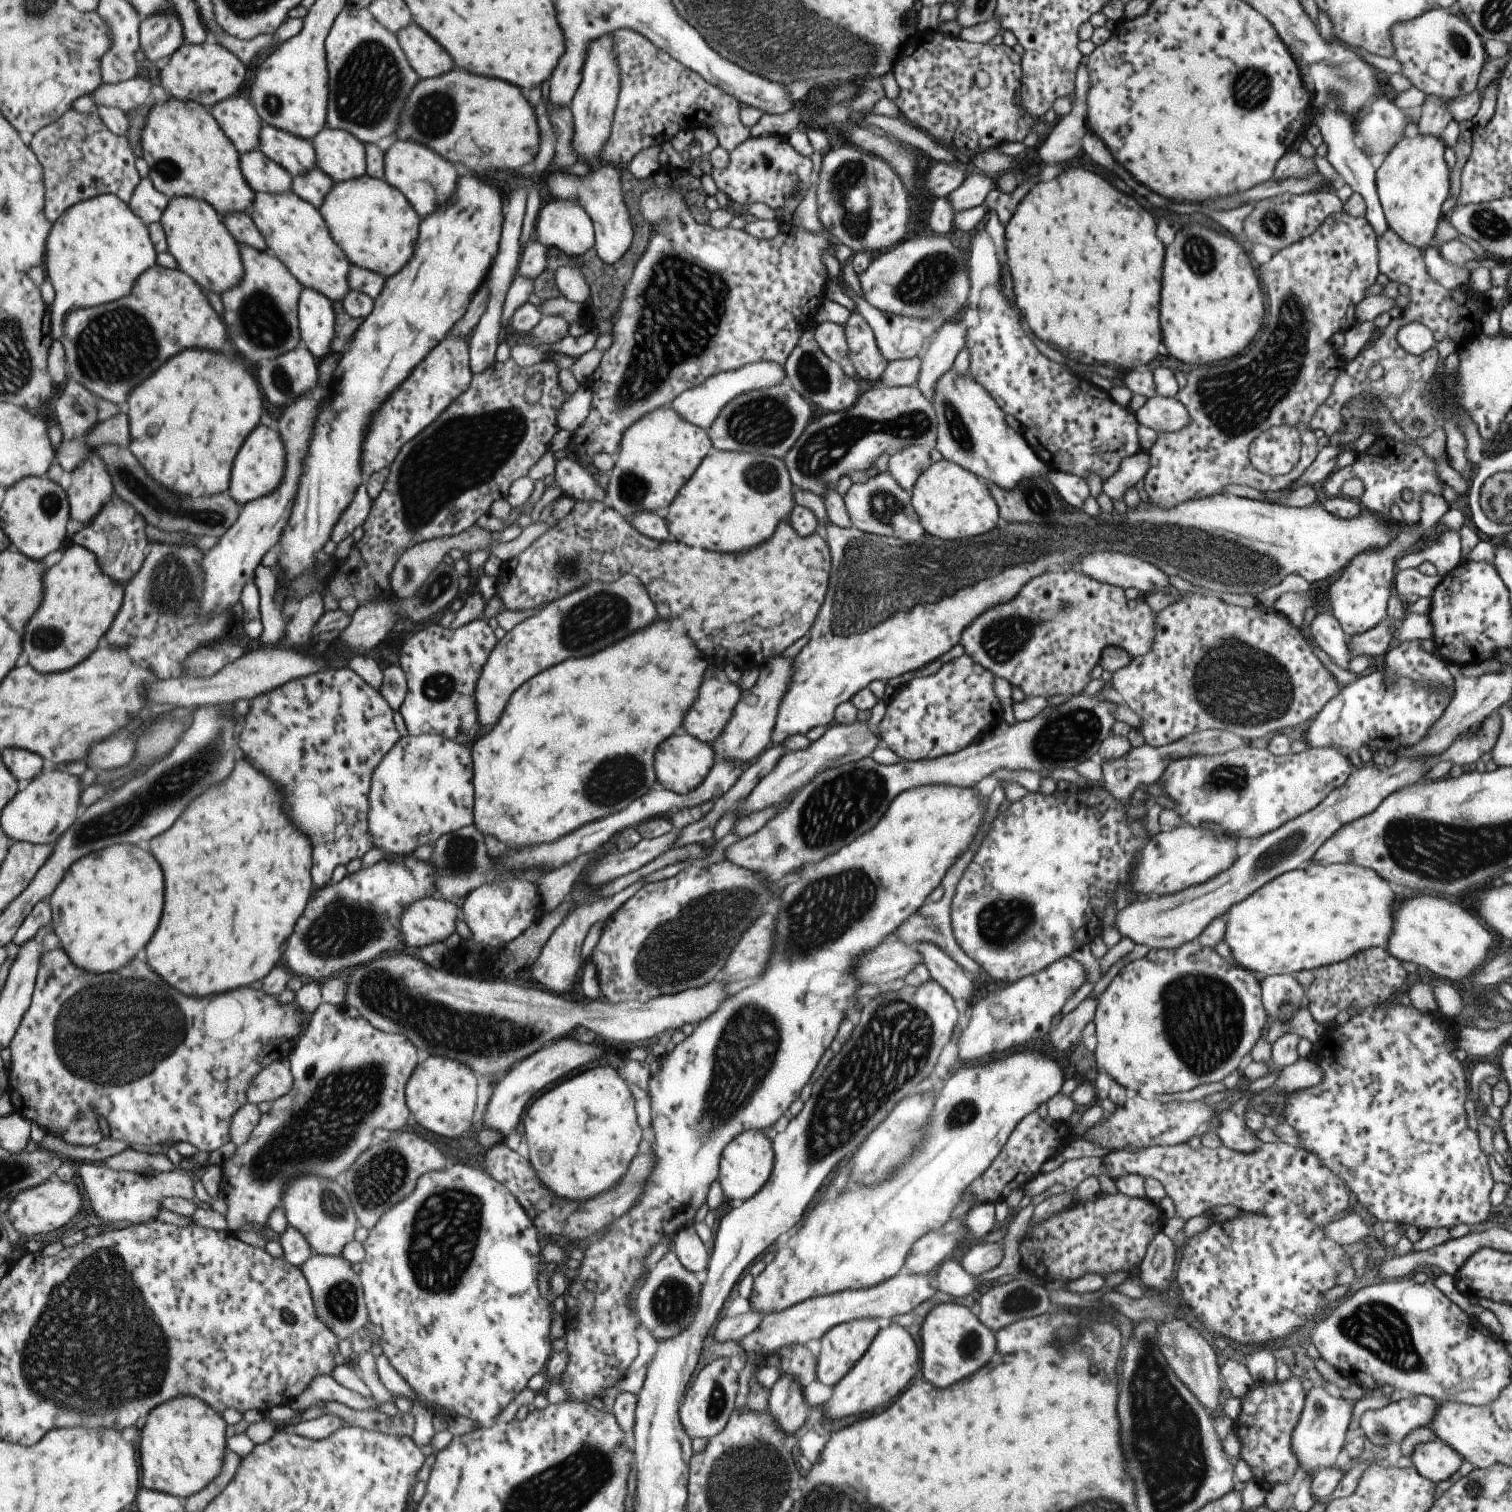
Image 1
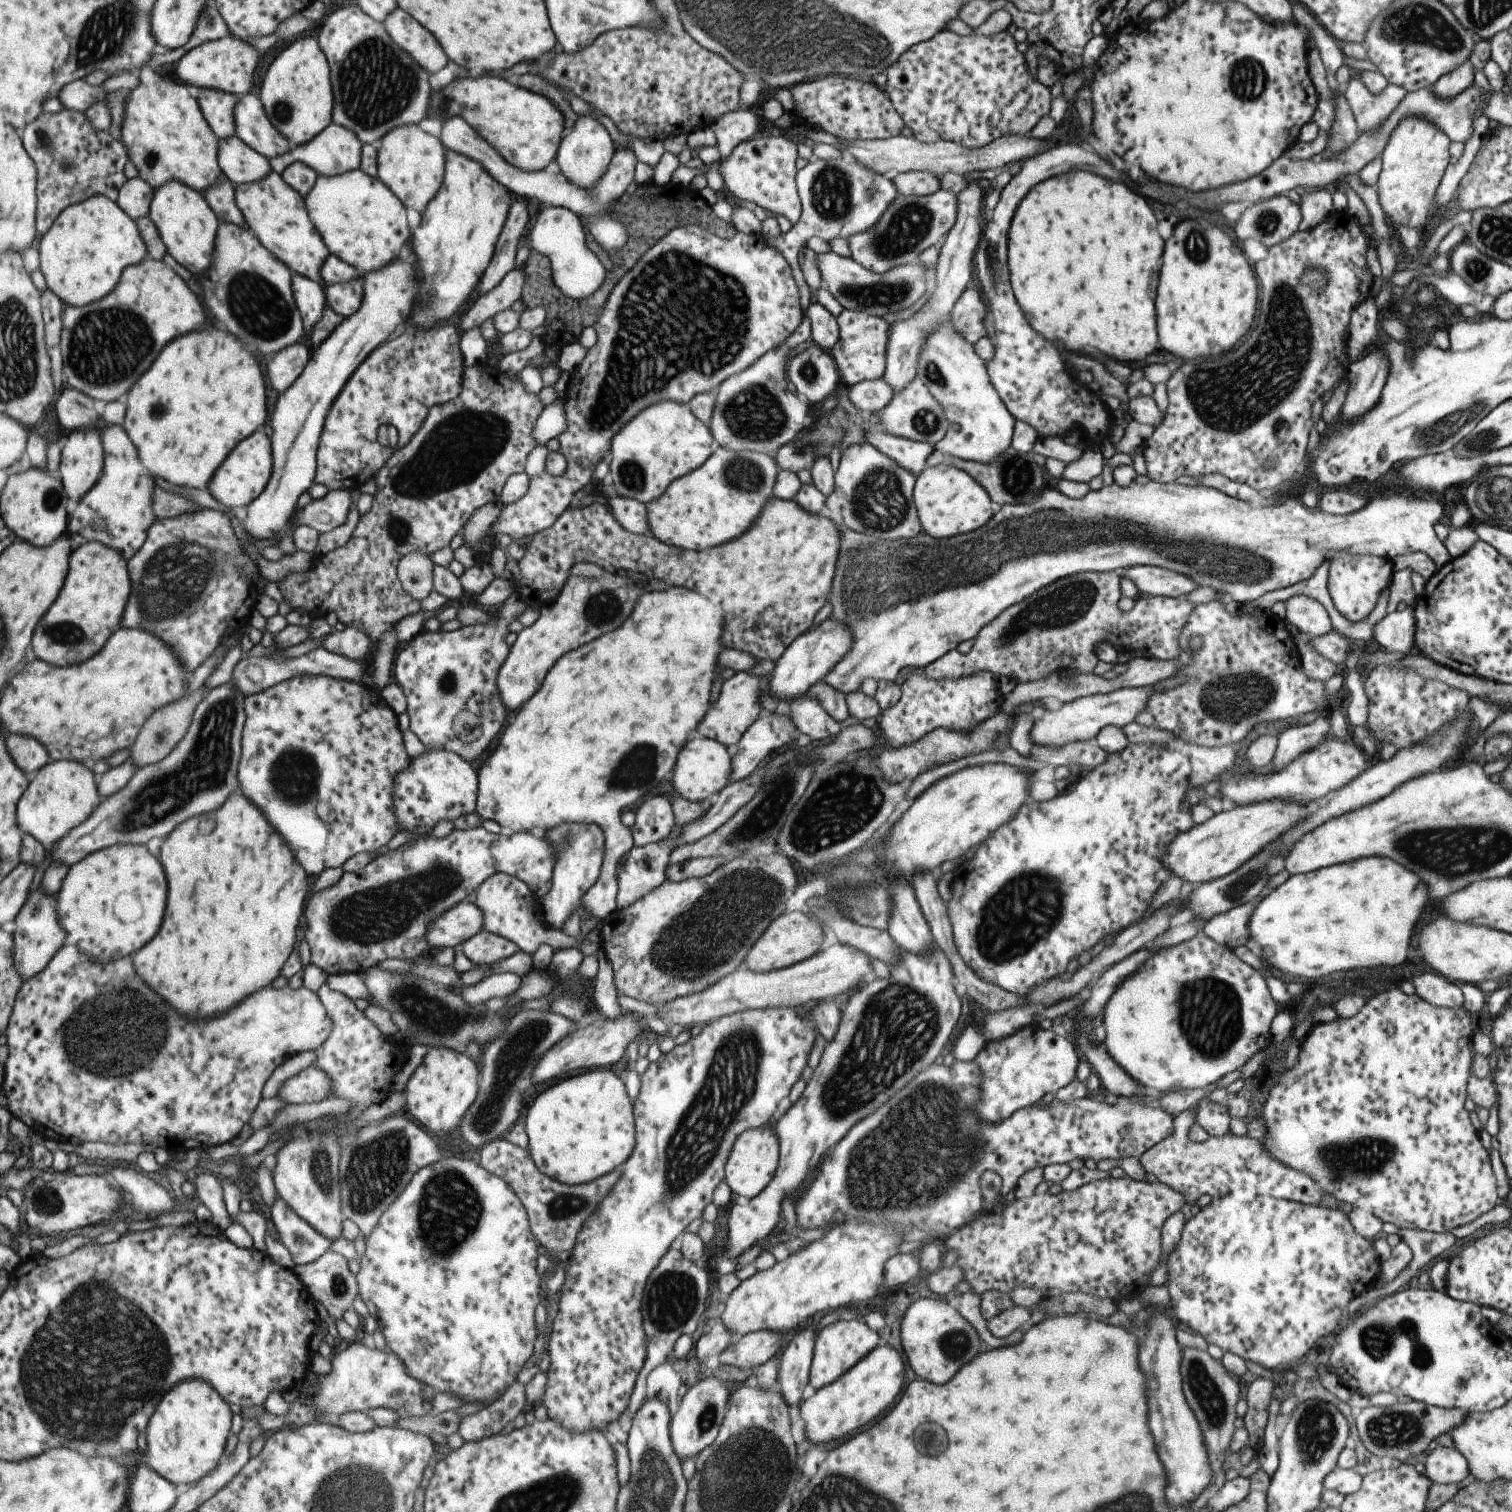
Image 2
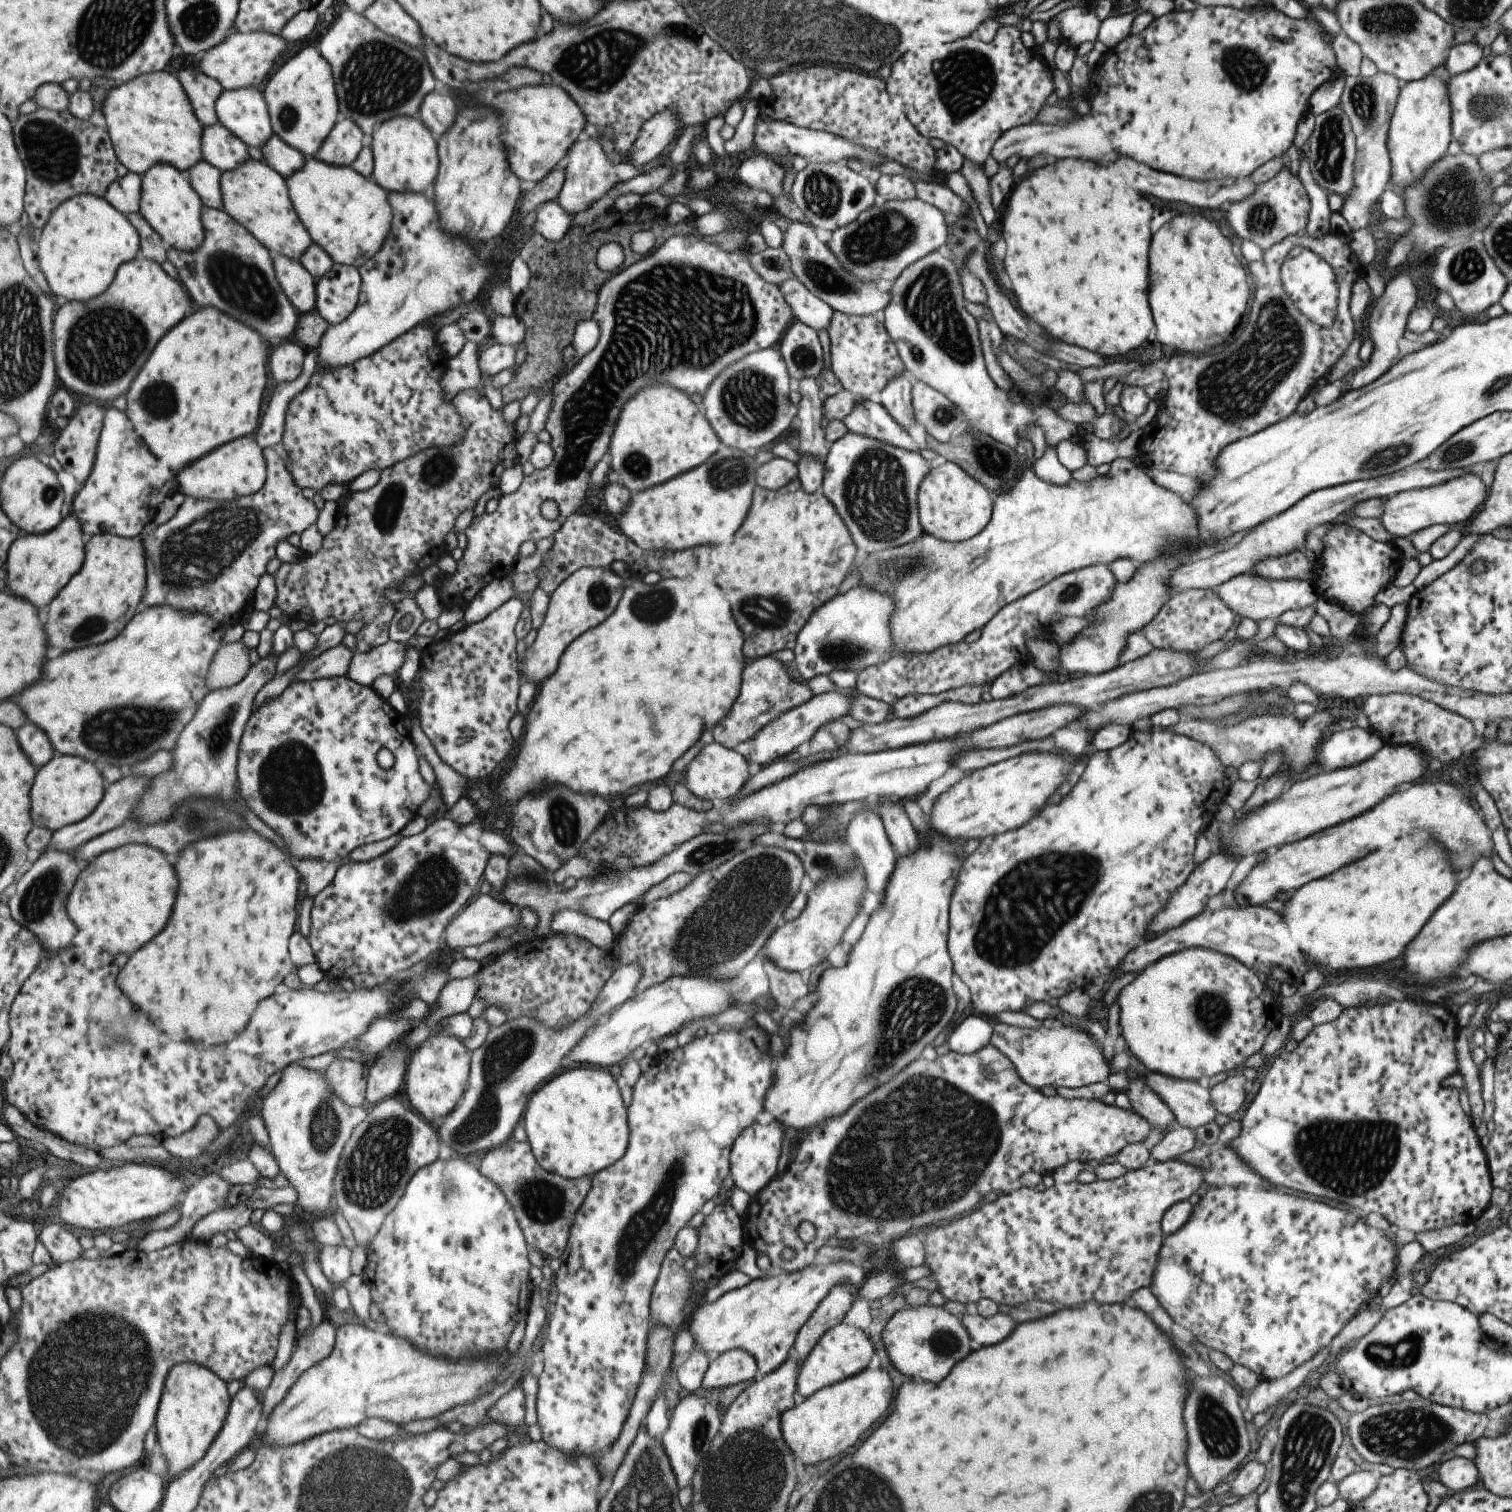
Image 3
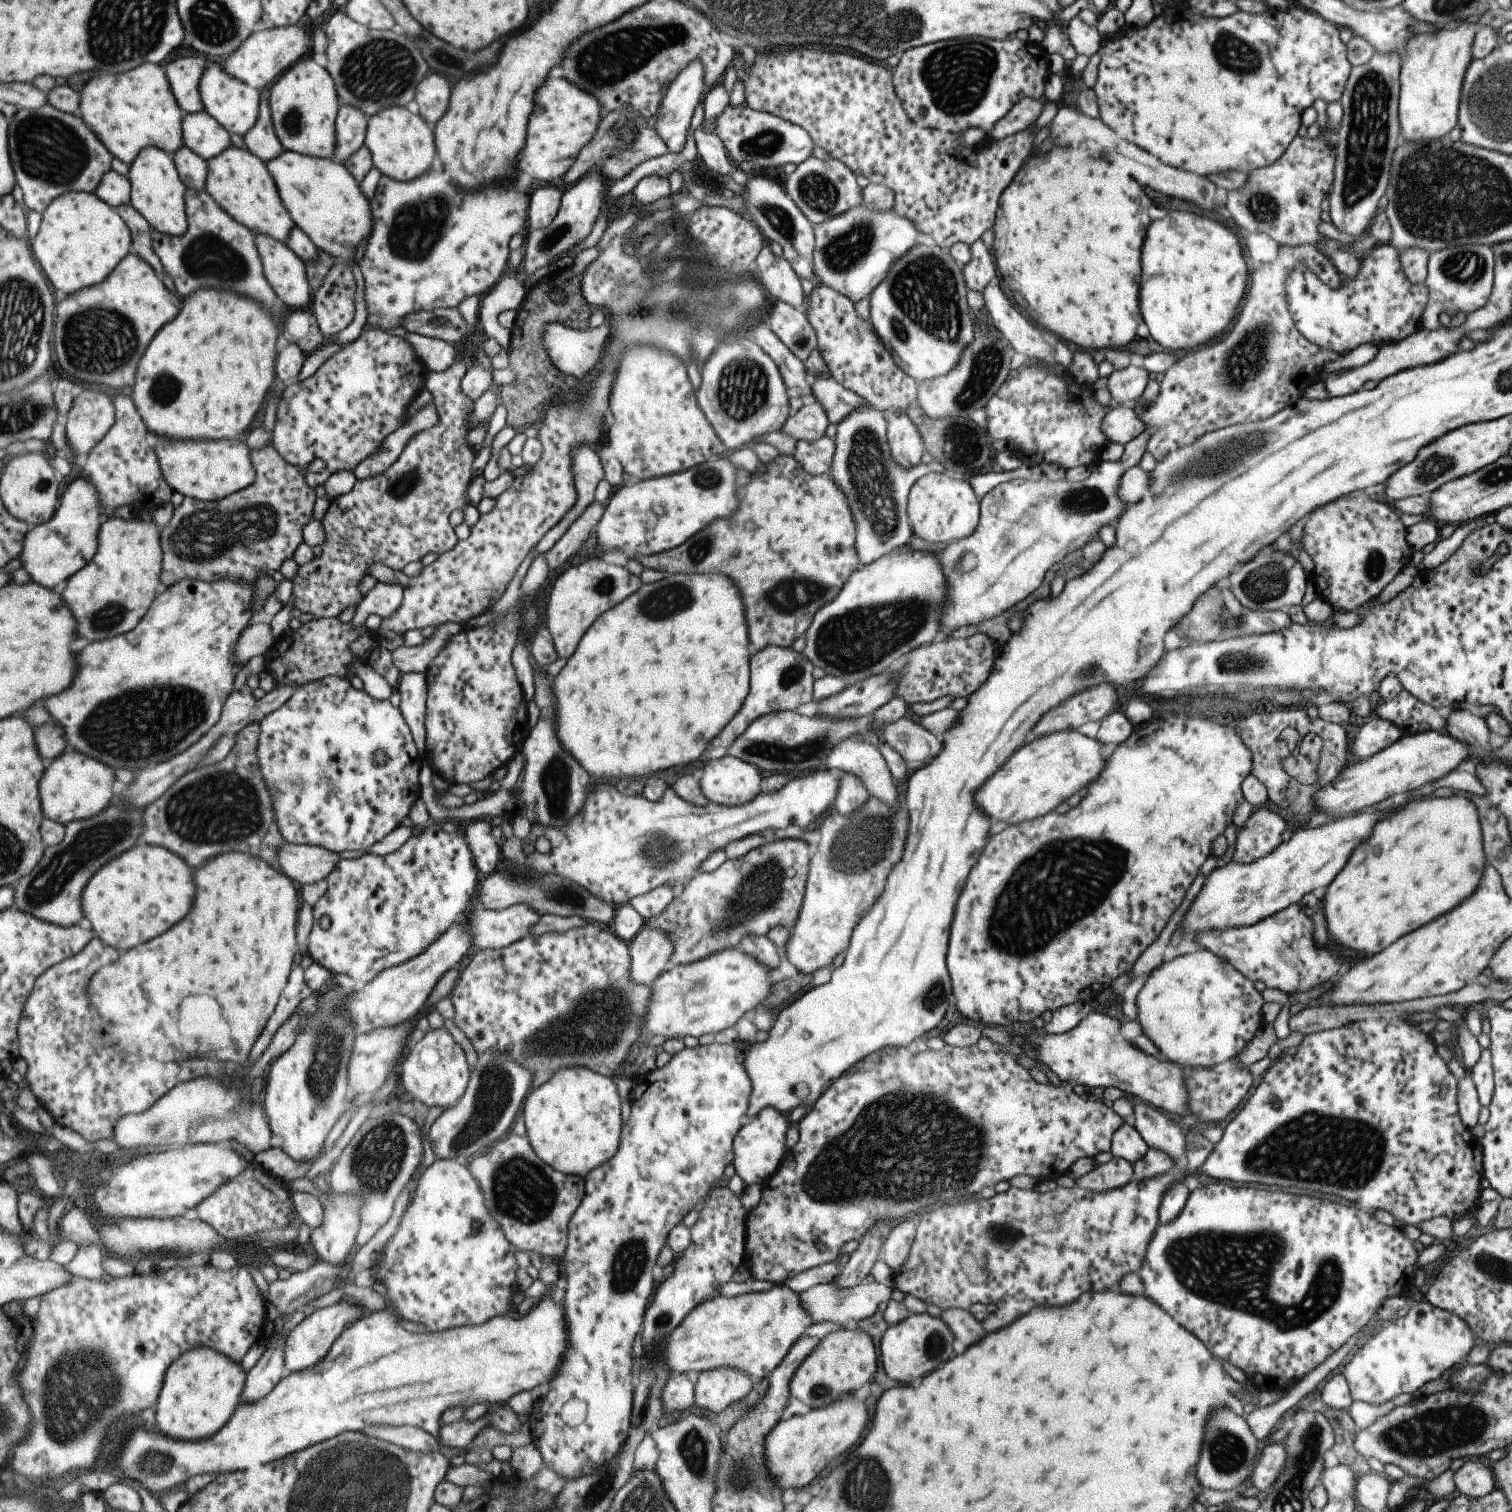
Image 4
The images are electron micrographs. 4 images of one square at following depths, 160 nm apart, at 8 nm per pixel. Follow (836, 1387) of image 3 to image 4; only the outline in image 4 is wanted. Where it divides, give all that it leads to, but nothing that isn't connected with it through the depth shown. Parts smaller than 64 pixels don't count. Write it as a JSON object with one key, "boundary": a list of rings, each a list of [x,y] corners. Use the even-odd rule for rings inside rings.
{"boundary":[[[852,1393],[842,1394],[826,1407],[777,1421],[765,1435],[762,1454],[764,1469],[781,1492],[787,1488],[810,1489],[811,1480],[833,1458],[857,1444],[867,1424],[867,1412],[863,1402],[851,1402],[851,1395]]]}

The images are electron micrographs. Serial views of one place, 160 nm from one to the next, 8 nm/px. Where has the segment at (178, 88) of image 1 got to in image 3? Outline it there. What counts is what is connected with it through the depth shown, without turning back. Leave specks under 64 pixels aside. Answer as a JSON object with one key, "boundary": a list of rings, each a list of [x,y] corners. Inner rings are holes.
{"boundary":[[[235,30],[232,34],[229,34],[229,38],[223,44],[205,52],[199,60],[197,68],[203,74],[215,78],[222,84],[224,90],[255,88],[269,78],[269,74],[277,66],[279,58],[285,54],[287,46],[289,46],[287,40],[280,34],[269,34],[269,32],[242,33]]]}

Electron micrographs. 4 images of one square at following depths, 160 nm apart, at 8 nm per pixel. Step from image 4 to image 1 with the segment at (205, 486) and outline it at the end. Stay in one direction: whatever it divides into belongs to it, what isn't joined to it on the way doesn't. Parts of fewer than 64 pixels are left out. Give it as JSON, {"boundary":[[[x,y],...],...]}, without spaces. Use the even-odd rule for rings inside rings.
{"boundary":[[[259,426],[251,438],[247,438],[247,446],[239,452],[239,458],[235,462],[235,470],[231,476],[231,488],[229,494],[241,505],[257,500],[262,496],[271,494],[282,484],[282,478],[286,476],[286,446],[281,440],[278,429]]]}

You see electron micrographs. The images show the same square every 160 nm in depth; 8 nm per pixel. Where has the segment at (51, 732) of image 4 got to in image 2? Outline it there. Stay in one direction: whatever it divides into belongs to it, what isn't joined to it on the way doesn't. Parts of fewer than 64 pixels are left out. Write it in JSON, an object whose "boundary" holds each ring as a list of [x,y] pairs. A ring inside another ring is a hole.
{"boundary":[[[9,736],[7,746],[11,746],[11,754],[15,754],[15,762],[19,762],[19,766],[30,777],[51,761],[47,747],[31,736]]]}

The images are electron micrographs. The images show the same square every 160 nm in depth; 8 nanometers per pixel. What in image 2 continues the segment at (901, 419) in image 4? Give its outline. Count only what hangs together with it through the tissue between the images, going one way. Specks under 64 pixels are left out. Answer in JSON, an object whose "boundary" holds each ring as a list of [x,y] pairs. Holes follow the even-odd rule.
{"boundary":[[[969,171],[963,175],[965,187],[955,197],[956,219],[949,232],[941,240],[941,248],[936,260],[936,288],[928,301],[906,321],[893,326],[890,324],[886,357],[882,379],[891,386],[894,394],[902,391],[916,376],[916,358],[922,345],[925,333],[934,329],[941,321],[947,319],[956,298],[970,285],[969,278],[973,270],[973,255],[981,228],[979,227],[979,215],[983,208],[985,193],[977,185],[977,179],[985,176],[983,171]]]}

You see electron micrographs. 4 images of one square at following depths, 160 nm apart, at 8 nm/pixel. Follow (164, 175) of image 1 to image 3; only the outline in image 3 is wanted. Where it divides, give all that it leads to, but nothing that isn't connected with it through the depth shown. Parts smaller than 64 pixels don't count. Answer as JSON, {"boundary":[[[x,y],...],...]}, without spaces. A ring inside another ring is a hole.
{"boundary":[[[167,70],[143,74],[131,82],[112,88],[102,112],[115,146],[115,152],[129,172],[145,176],[155,164],[172,164],[188,172],[203,156],[204,125],[195,113],[183,82]]]}

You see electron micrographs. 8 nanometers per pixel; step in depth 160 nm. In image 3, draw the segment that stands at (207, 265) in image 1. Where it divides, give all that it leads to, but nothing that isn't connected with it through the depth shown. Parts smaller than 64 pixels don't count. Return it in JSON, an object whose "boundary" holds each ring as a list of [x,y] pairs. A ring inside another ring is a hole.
{"boundary":[[[155,164],[142,176],[143,198],[140,214],[153,226],[166,246],[183,252],[195,252],[203,246],[207,236],[203,222],[203,200],[191,184],[190,175],[172,164]]]}

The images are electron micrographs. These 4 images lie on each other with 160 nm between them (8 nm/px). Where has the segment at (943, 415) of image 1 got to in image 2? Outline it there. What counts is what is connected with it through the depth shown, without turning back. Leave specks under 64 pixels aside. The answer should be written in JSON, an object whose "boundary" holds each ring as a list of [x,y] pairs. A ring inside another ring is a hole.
{"boundary":[[[949,316],[934,329],[924,334],[922,345],[916,358],[916,376],[927,387],[933,398],[941,405],[948,422],[945,436],[935,443],[935,450],[943,456],[959,457],[964,461],[988,463],[1010,446],[1016,418],[1007,410],[997,391],[989,380],[986,362],[977,356],[974,343],[964,338],[954,329]]]}

